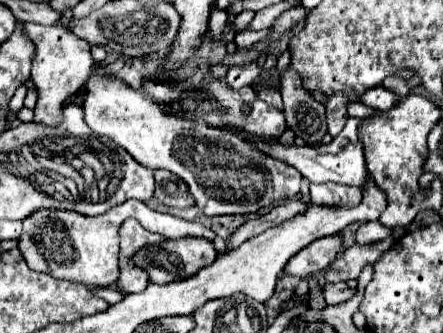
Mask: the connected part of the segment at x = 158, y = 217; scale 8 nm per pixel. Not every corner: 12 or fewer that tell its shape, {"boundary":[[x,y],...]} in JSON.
{"boundary":[[125,201],[103,215],[41,209],[19,249],[33,271],[87,287],[119,279],[119,227],[165,239],[215,233]]}

